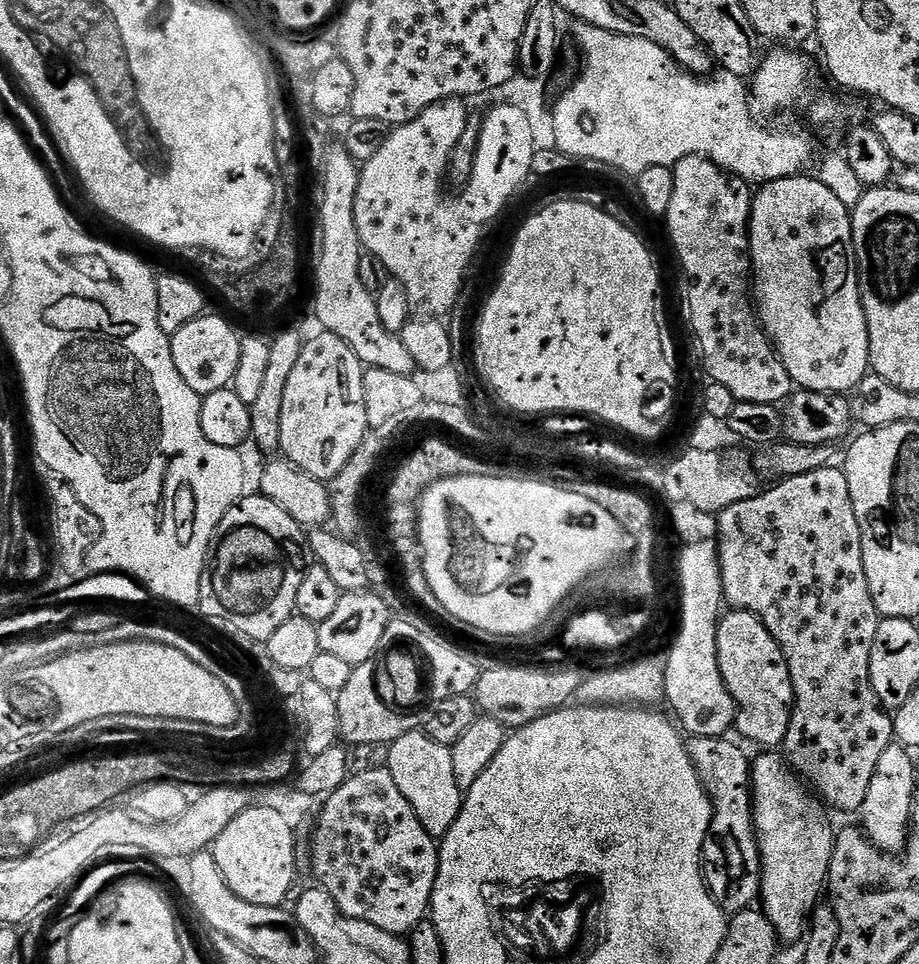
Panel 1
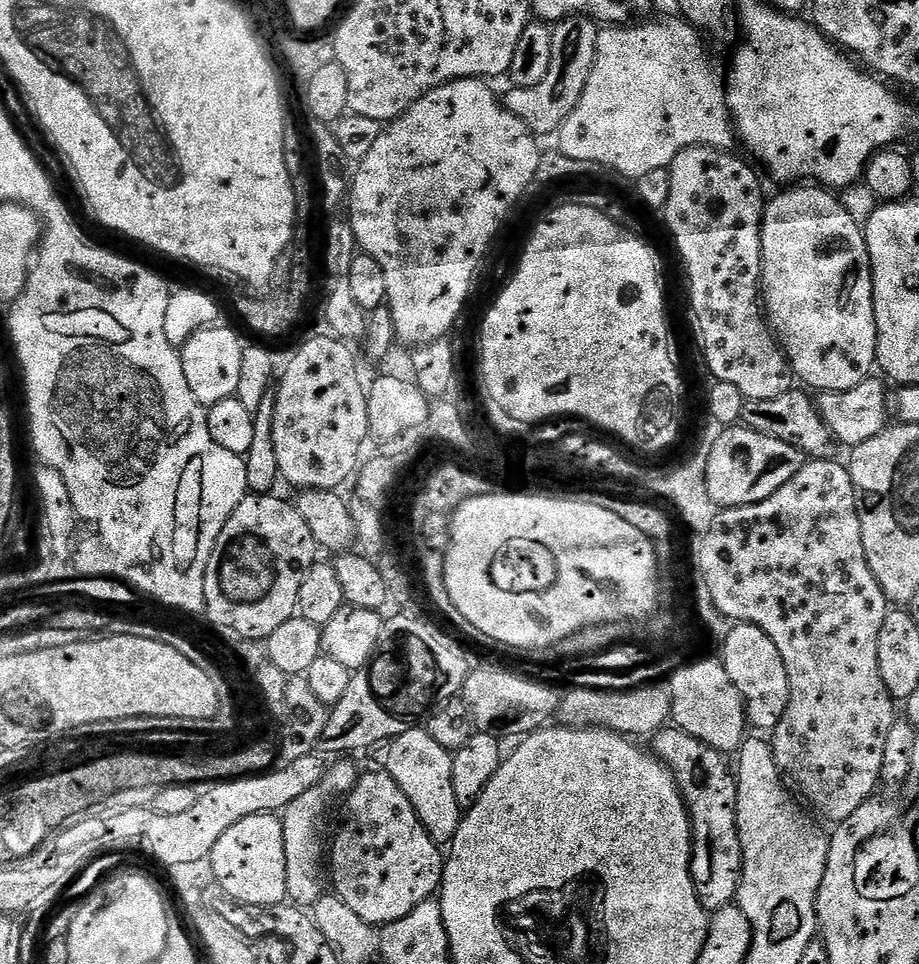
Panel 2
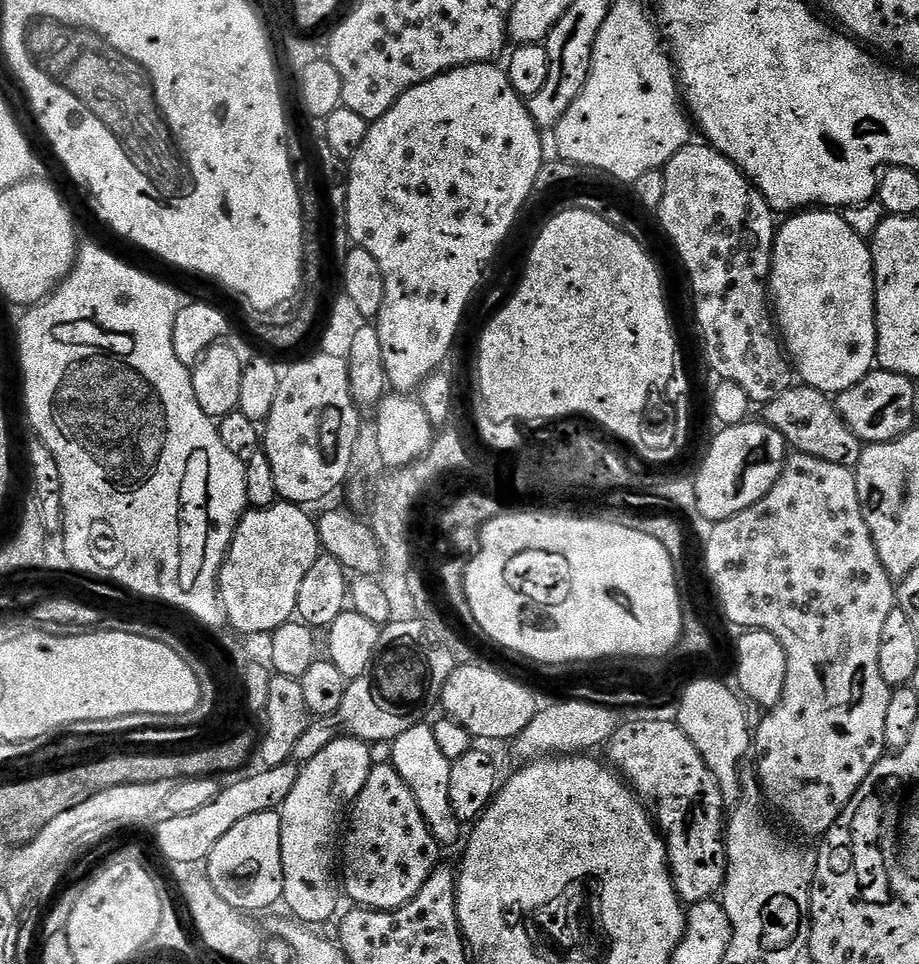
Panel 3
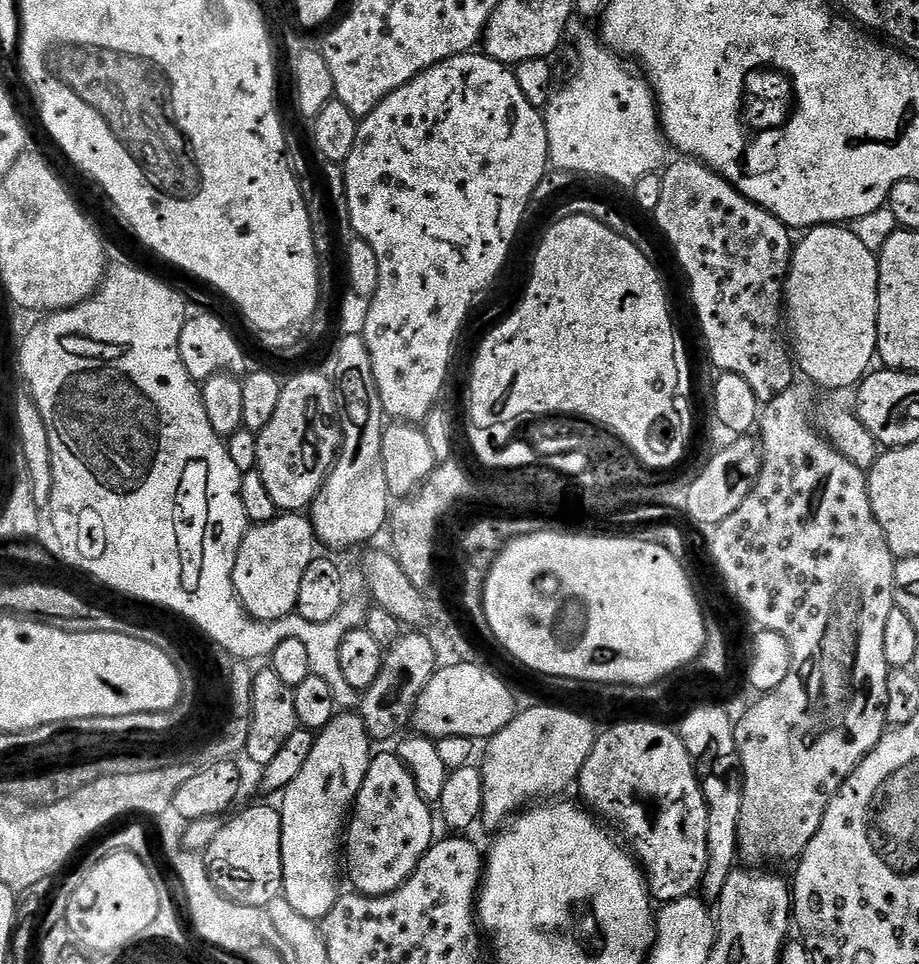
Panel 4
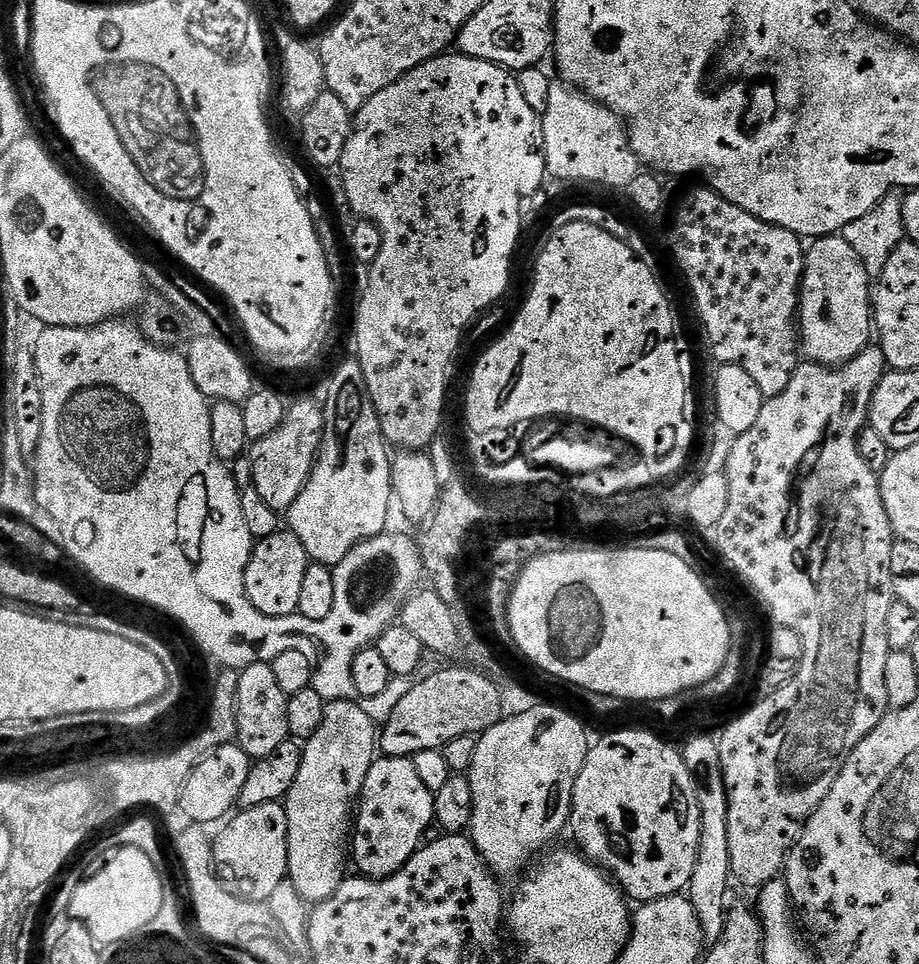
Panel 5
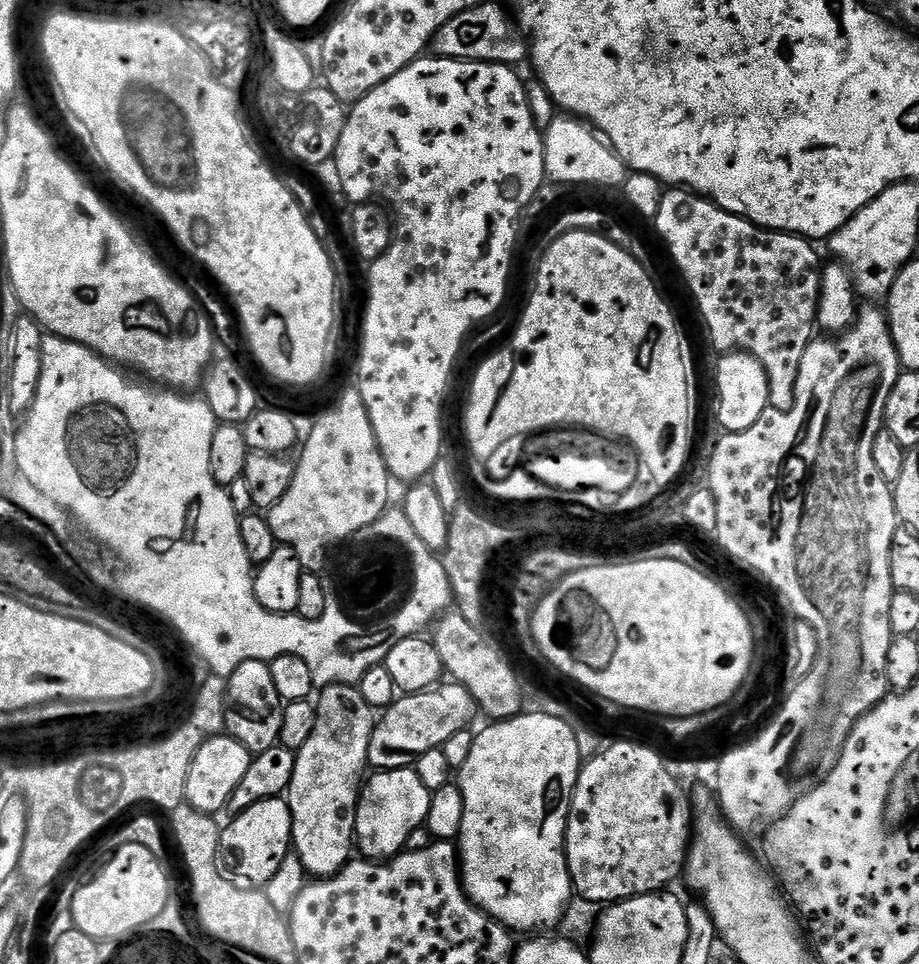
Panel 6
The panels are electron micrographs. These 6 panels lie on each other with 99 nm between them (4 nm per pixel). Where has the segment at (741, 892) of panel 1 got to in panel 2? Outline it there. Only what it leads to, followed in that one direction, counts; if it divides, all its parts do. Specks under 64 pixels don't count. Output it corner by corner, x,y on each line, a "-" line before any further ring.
665,726
654,737
654,754
672,771
692,818
692,877
698,898
708,913
733,903
742,874
742,846
738,842
738,794
729,757
706,746
675,726

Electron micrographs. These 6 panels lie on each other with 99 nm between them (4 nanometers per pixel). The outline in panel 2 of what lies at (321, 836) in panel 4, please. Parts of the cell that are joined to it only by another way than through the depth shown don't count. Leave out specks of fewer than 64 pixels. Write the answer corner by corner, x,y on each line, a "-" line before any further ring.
340,758
337,764
329,763
324,770
322,782
318,782
318,786
314,786
312,790
306,790
306,794
302,794
302,798
290,802
290,806
285,808
282,813
284,822
284,845
286,846
286,886
288,887
287,899
296,906
311,906
319,902
321,896
326,892
326,848
316,841
316,831
320,828
320,819
324,816
324,811
341,798
347,797
355,786
358,779
358,771
351,764
351,759

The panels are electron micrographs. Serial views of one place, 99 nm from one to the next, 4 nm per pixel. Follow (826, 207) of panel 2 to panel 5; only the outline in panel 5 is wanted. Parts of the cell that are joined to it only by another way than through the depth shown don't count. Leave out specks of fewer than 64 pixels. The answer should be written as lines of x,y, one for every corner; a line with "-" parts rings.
843,235
821,236
813,239
811,244
804,257
804,280
800,283
798,331
802,341
802,352
809,361
839,366
854,359
863,348
869,347
871,340
868,339
873,339
872,298
874,288
870,283
870,277
862,258
858,258
858,254
854,254
854,246
850,246
850,242
846,242

